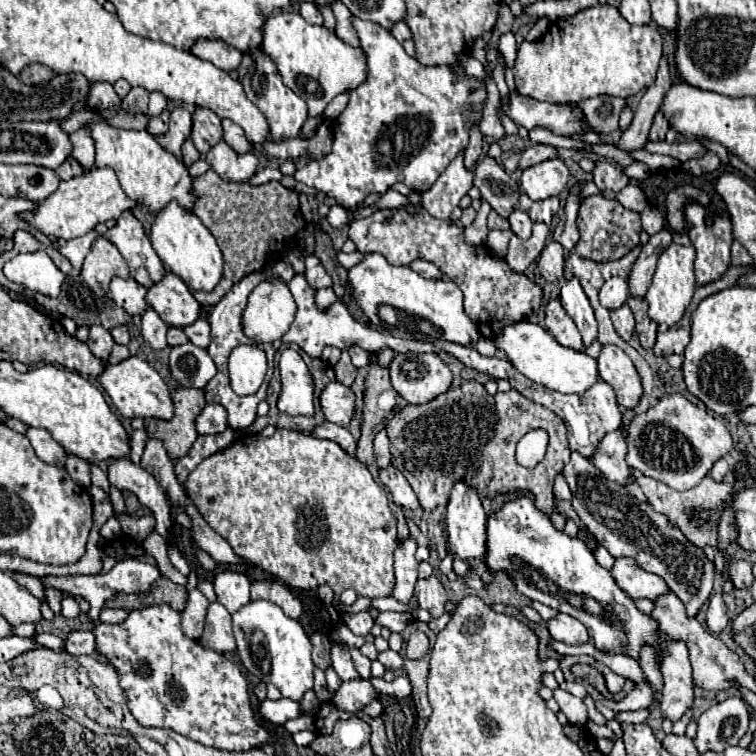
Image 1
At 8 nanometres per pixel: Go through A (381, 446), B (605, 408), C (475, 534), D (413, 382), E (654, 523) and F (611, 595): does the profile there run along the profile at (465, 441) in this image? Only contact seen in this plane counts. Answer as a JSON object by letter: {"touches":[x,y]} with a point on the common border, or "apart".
{"A":{"touches":[388,445]},"B":{"touches":[568,442]},"C":{"touches":[468,483]},"D":{"touches":[430,400]},"E":{"touches":[566,462]},"F":{"touches":[535,502]}}

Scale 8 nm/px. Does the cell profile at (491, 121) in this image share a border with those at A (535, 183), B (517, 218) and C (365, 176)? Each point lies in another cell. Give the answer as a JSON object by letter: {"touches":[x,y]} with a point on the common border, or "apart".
{"A":"apart","B":"apart","C":{"touches":[484,101]}}

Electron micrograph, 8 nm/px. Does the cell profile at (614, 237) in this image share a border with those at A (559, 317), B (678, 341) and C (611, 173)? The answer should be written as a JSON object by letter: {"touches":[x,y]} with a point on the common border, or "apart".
{"A":"apart","B":"apart","C":{"touches":[606,194]}}

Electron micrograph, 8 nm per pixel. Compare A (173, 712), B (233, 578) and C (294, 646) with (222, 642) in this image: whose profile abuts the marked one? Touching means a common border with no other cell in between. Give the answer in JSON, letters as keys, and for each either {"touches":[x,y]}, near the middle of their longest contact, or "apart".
{"A":{"touches":[208,648]},"B":{"touches":[223,606]},"C":{"touches":[232,632]}}

